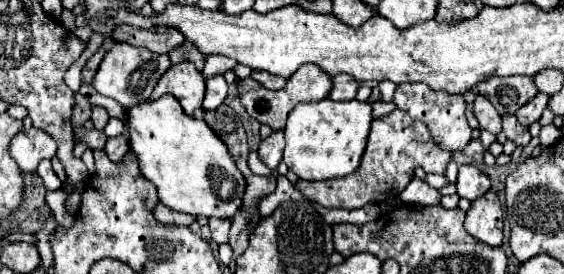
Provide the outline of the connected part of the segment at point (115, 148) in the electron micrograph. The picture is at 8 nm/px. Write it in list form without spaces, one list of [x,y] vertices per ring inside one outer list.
[[[120,134],[120,136],[108,138],[104,150],[106,150],[106,154],[108,154],[108,158],[110,158],[112,162],[118,162],[118,160],[130,150],[130,146],[128,146],[128,136],[126,136],[126,134]]]

